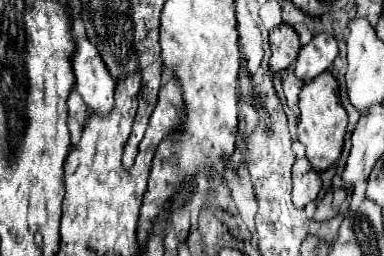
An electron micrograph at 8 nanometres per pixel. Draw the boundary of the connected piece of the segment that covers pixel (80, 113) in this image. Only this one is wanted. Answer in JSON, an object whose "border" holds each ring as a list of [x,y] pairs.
{"border":[[[76,87],[72,89],[72,93],[70,93],[70,97],[68,97],[68,113],[70,113],[70,117],[74,117],[80,125],[84,125],[84,119],[88,117],[88,107],[86,107],[82,95],[76,91]]]}

